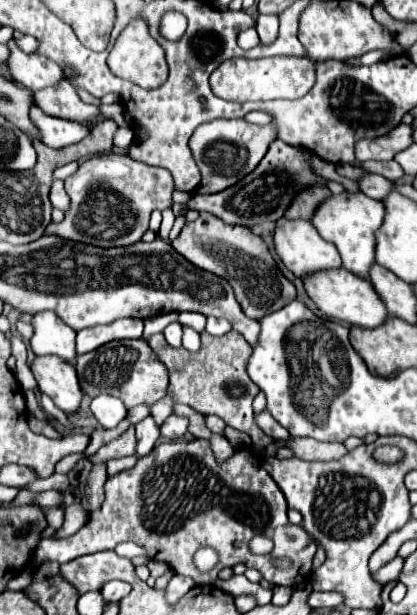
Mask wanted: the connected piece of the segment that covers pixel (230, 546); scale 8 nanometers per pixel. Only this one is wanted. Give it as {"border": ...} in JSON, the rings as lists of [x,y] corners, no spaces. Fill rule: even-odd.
{"border":[[[195,438],[191,442],[167,442],[159,444],[157,448],[151,450],[145,458],[141,458],[135,468],[125,470],[113,478],[107,478],[105,484],[105,496],[107,500],[103,502],[101,510],[95,510],[89,514],[89,522],[77,532],[67,538],[53,539],[51,537],[42,539],[35,549],[33,556],[37,566],[42,562],[71,562],[79,556],[101,552],[101,550],[113,550],[117,542],[123,540],[133,540],[139,546],[145,546],[151,554],[153,560],[161,560],[169,564],[177,574],[191,576],[197,584],[215,584],[217,574],[221,568],[235,566],[243,562],[247,568],[255,568],[263,574],[265,580],[269,580],[275,586],[295,586],[303,568],[303,586],[307,584],[311,576],[311,560],[315,554],[315,544],[309,540],[309,534],[303,530],[303,526],[293,526],[287,520],[287,502],[283,498],[283,492],[275,484],[275,480],[269,478],[267,470],[259,464],[259,458],[249,450],[249,448],[237,448],[231,458],[227,458],[223,464],[217,464],[215,454],[211,450],[211,442],[203,438]],[[253,536],[265,536],[273,540],[273,556],[289,556],[293,560],[293,566],[289,570],[277,570],[271,566],[269,556],[257,556],[251,552],[249,542]],[[201,546],[213,546],[219,552],[219,568],[201,574],[195,564],[193,564],[193,554]]]}

